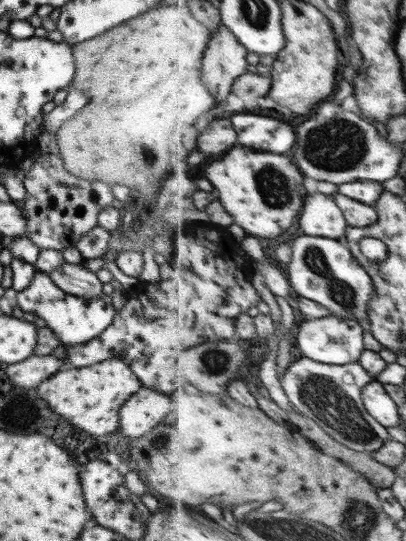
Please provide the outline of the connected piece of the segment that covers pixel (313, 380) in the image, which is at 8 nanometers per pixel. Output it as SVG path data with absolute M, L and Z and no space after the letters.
M302 356L284 370L281 383L296 411L312 418L339 443L352 450L372 454L390 438L386 427L370 414L363 400L365 386L374 380L377 377L359 362L324 364Z

